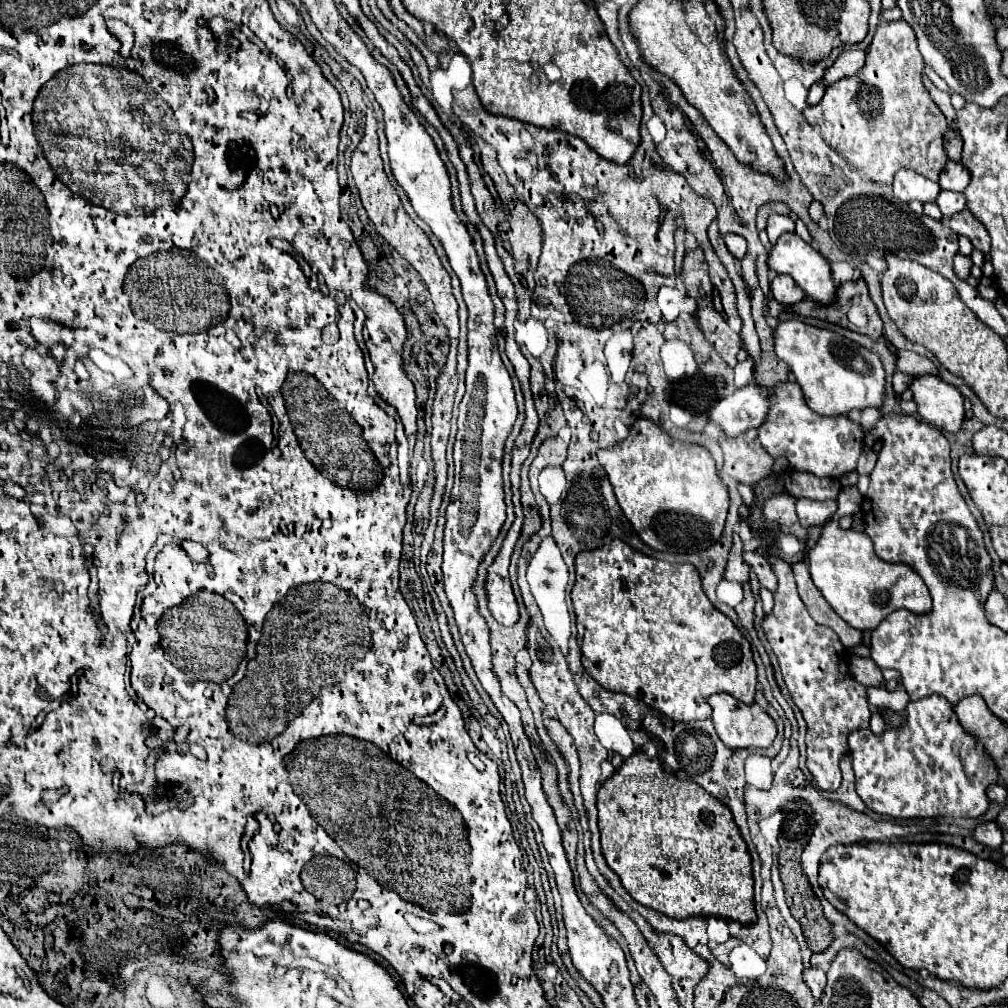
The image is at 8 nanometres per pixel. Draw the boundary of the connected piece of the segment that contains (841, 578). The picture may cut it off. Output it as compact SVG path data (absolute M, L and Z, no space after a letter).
M842 487L838 496L838 510L832 517L832 520L824 526L820 540L816 542L816 546L808 552L808 568L812 574L812 580L816 584L816 588L822 592L822 596L826 598L826 602L834 608L834 612L852 628L856 630L876 630L878 624L894 610L906 608L910 612L922 614L928 612L932 606L932 598L930 592L926 588L926 584L916 576L916 572L912 568L908 568L906 564L892 564L892 562L884 562L874 554L872 548L872 540L868 540L868 536L864 532L856 532L856 530L842 530L838 526L838 517L843 513L853 513L854 508L857 511L862 509L862 495L855 487Z

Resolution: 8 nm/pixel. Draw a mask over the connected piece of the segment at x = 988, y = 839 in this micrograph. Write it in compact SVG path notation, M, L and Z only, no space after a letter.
M982 822L982 824L978 824L974 828L972 838L978 844L984 844L984 846L988 846L992 850L1000 848L1000 844L1002 844L1002 832L1000 832L1000 828L994 822Z

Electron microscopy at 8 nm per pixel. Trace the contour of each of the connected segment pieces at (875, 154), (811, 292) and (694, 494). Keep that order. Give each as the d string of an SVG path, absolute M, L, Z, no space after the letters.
M880 20L866 52L864 68L854 76L830 84L822 102L806 108L802 114L810 126L820 126L822 138L834 152L872 182L892 186L894 174L900 168L914 170L928 180L938 180L948 160L942 148L948 122L922 82L924 66L910 24L904 20Z
M784 232L778 242L772 246L770 256L768 256L768 266L778 272L778 274L788 274L794 278L794 282L806 292L806 296L810 296L814 302L820 304L830 304L836 298L836 286L832 282L830 276L830 262L820 256L820 252L816 252L810 244L806 244L800 236L796 236L796 232Z
M640 418L630 426L626 440L610 450L598 450L596 456L608 474L624 516L650 548L684 554L686 550L708 548L720 538L728 512L728 490L718 478L706 448L676 442L656 424Z

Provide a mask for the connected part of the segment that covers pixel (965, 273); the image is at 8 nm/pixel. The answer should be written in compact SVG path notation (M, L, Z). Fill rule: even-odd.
M962 254L954 256L954 274L958 278L966 280L970 276L970 266L972 266L972 260L968 256L962 256Z

